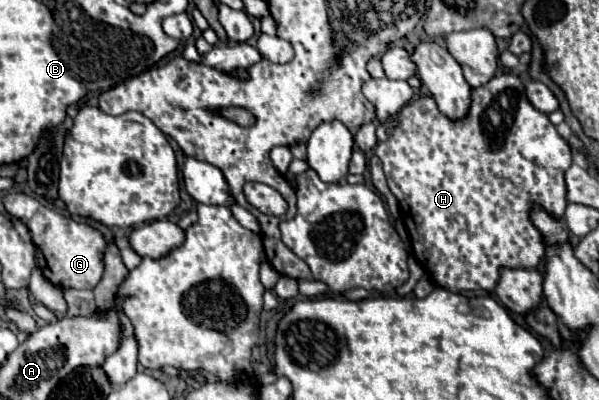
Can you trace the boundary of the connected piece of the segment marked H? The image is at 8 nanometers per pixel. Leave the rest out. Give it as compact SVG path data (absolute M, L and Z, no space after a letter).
M503 73L493 77L489 83L471 89L471 107L469 113L461 119L461 121L451 121L447 119L435 99L431 95L427 97L419 97L415 101L411 101L409 105L405 105L399 115L397 115L397 125L391 129L387 141L377 143L375 147L375 155L381 159L389 189L395 193L399 207L401 207L401 215L403 215L403 223L409 229L409 237L411 237L411 245L413 245L413 253L417 255L419 265L423 267L423 271L427 273L429 279L433 279L433 283L441 289L449 289L451 293L461 293L461 291L469 291L469 289L485 289L485 291L493 291L499 279L499 269L501 267L523 267L523 269L535 269L543 257L545 257L545 239L541 237L541 231L533 225L531 221L531 209L535 205L539 205L541 209L545 209L553 219L557 221L565 221L565 205L567 205L567 189L565 189L565 171L569 169L569 165L573 163L573 157L569 153L567 143L561 139L561 135L555 131L555 127L549 123L547 115L537 111L525 97L525 87L521 83L519 77L511 75L511 73Z

